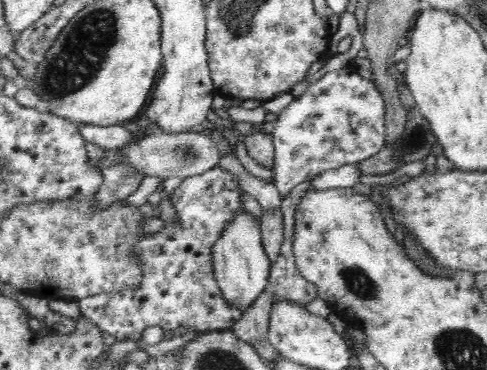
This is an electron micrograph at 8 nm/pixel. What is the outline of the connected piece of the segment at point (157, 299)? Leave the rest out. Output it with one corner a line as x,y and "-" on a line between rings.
219,165
203,174
183,178
182,183
172,192
172,203
176,209
177,221
165,226
165,230
149,233
137,240
131,248
131,257
141,267
141,278
135,286
125,290
109,290
95,296
77,300
80,314
91,319
102,332
114,336
116,340
140,340
141,334
149,326
160,326
167,333
185,330
204,332
231,330
242,316
243,310
233,306
222,295
214,275
212,248
219,232
240,212
242,189
233,175
223,171

